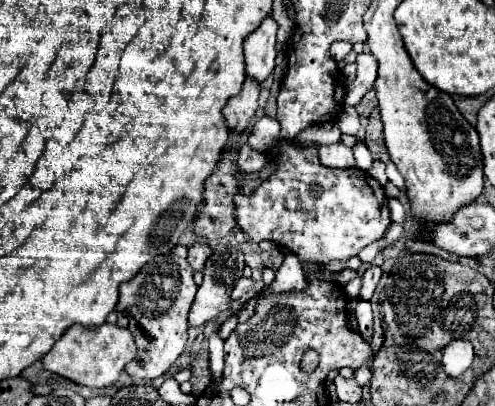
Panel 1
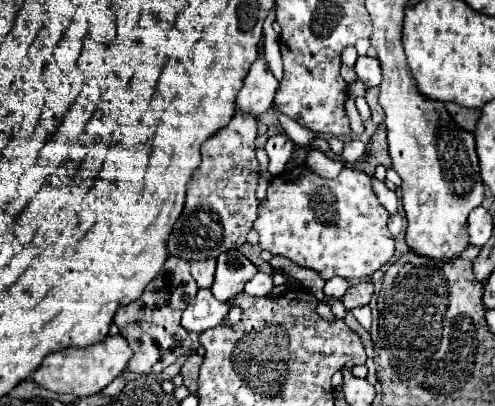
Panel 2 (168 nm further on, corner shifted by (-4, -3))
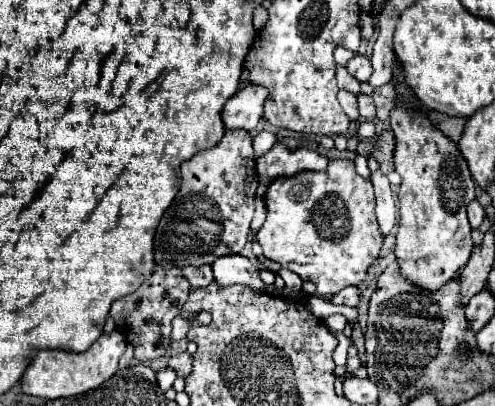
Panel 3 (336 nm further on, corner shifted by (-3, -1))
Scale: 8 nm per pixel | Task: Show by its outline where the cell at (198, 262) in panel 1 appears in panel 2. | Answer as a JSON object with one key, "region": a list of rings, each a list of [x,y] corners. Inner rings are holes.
{"region":[[[207,259],[207,261],[191,263],[191,275],[199,287],[211,287],[215,277],[215,261]]]}

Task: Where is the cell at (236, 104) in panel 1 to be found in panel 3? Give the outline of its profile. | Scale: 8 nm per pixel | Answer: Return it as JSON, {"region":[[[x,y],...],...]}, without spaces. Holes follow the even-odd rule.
{"region":[[[228,129],[220,143],[198,151],[180,169],[180,191],[164,213],[156,239],[154,259],[158,265],[210,265],[222,255],[234,255],[248,243],[258,187],[252,137],[244,129]]]}

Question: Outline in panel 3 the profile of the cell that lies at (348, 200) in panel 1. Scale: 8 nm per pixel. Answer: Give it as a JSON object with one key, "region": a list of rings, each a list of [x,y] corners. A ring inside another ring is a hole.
{"region":[[[330,161],[328,171],[302,171],[292,177],[278,177],[266,191],[268,217],[262,229],[256,233],[258,243],[264,249],[264,257],[280,263],[284,269],[294,271],[302,281],[312,281],[318,295],[334,295],[348,285],[360,285],[368,273],[368,267],[380,259],[384,235],[376,221],[376,197],[372,183],[356,173],[354,161]]]}

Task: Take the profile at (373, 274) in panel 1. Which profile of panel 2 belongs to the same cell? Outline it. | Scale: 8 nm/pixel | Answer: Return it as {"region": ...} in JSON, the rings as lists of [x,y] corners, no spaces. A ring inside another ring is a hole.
{"region":[[[361,281],[361,283],[353,283],[347,293],[343,295],[343,305],[345,309],[355,309],[361,305],[369,305],[373,297],[373,283],[371,281]]]}

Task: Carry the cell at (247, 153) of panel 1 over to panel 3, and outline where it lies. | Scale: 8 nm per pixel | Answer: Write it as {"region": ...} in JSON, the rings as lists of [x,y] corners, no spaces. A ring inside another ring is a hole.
{"region":[[[274,143],[274,147],[264,153],[256,161],[258,177],[264,181],[274,181],[276,177],[290,177],[300,171],[322,171],[328,167],[328,159],[318,155],[312,149],[286,149],[282,143]]]}

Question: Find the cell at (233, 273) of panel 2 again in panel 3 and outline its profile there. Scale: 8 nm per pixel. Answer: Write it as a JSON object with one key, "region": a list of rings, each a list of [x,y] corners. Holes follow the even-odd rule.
{"region":[[[224,255],[212,263],[214,281],[218,287],[232,287],[232,285],[246,285],[256,291],[264,291],[273,295],[282,295],[288,299],[302,297],[302,292],[294,292],[288,288],[278,290],[273,285],[266,286],[258,277],[258,267],[252,265],[248,257],[242,255]]]}

